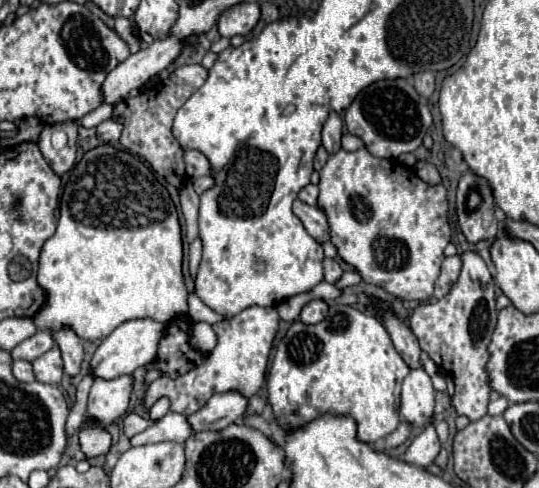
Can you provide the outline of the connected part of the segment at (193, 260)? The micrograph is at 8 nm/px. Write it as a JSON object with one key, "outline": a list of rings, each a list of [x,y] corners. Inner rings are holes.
{"outline":[[[195,239],[189,247],[189,270],[190,275],[195,279],[198,267],[201,263],[201,241]]]}

